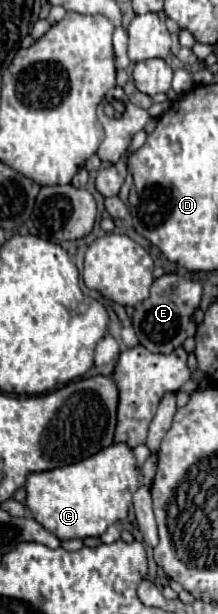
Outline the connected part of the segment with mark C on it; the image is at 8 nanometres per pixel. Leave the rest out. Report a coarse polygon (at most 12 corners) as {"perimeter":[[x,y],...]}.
{"perimeter":[[121,442],[27,478],[59,540],[125,520],[141,468]]}

